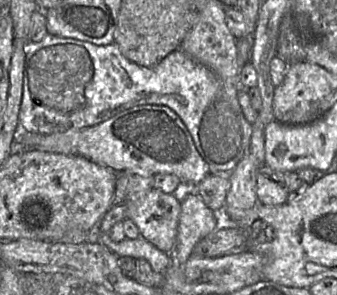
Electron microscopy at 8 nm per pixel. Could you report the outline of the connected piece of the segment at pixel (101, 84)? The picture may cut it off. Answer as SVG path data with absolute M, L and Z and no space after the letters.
M47 33L39 42L27 41L25 45L25 66L23 75L23 93L19 112L20 132L38 133L50 135L54 133L66 132L69 130L81 130L100 124L114 115L139 105L163 105L173 110L185 124L192 136L196 149L202 158L208 163L211 173L219 176L227 176L233 171L238 162L249 152L251 144L251 135L253 133L253 124L249 123L243 113L239 103L239 90L243 89L238 82L226 81L217 76L208 67L194 61L188 57L182 50L176 49L161 60L155 67L146 68L135 64L124 57L115 43L109 45L96 45L90 42L77 40L74 38L63 38Z

